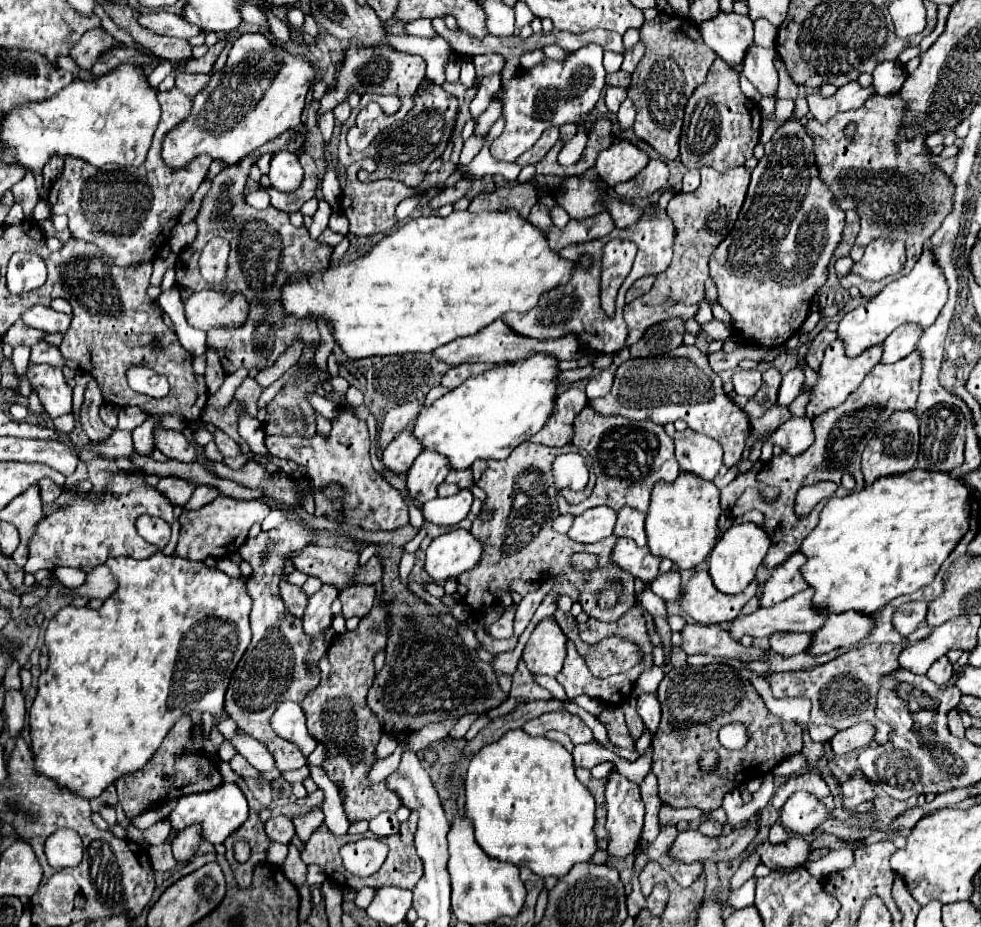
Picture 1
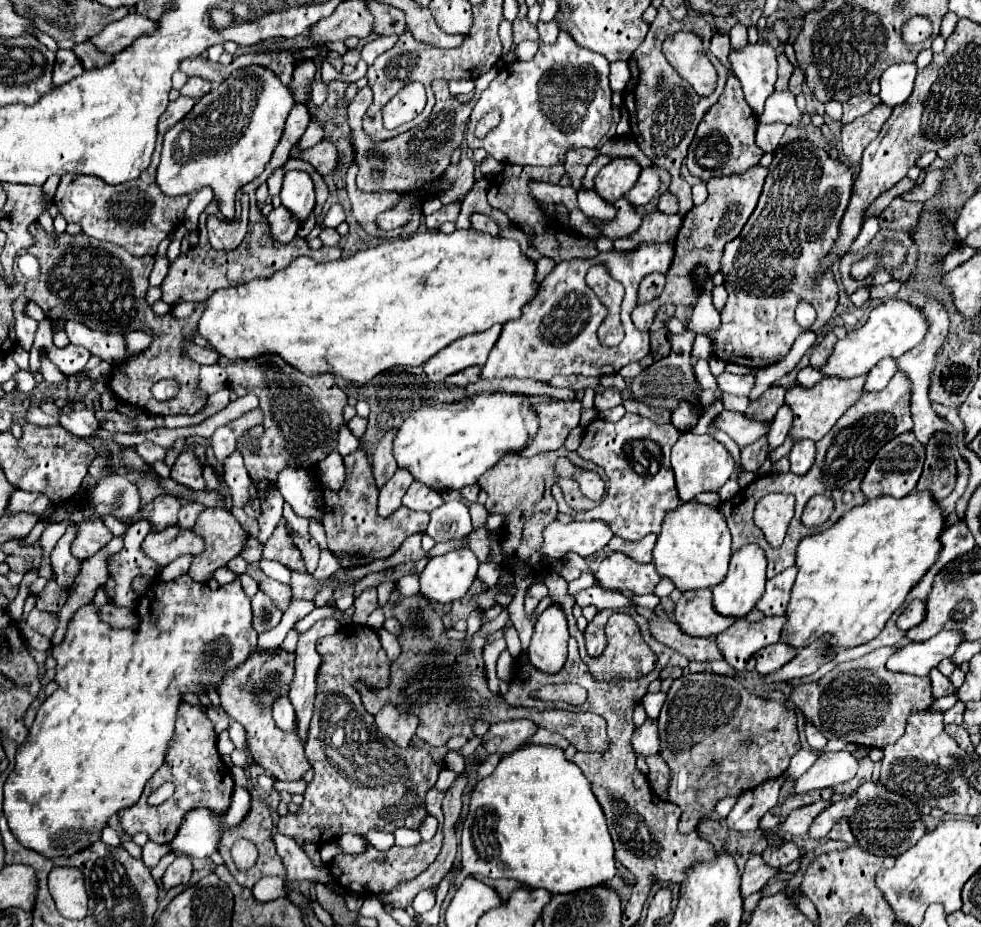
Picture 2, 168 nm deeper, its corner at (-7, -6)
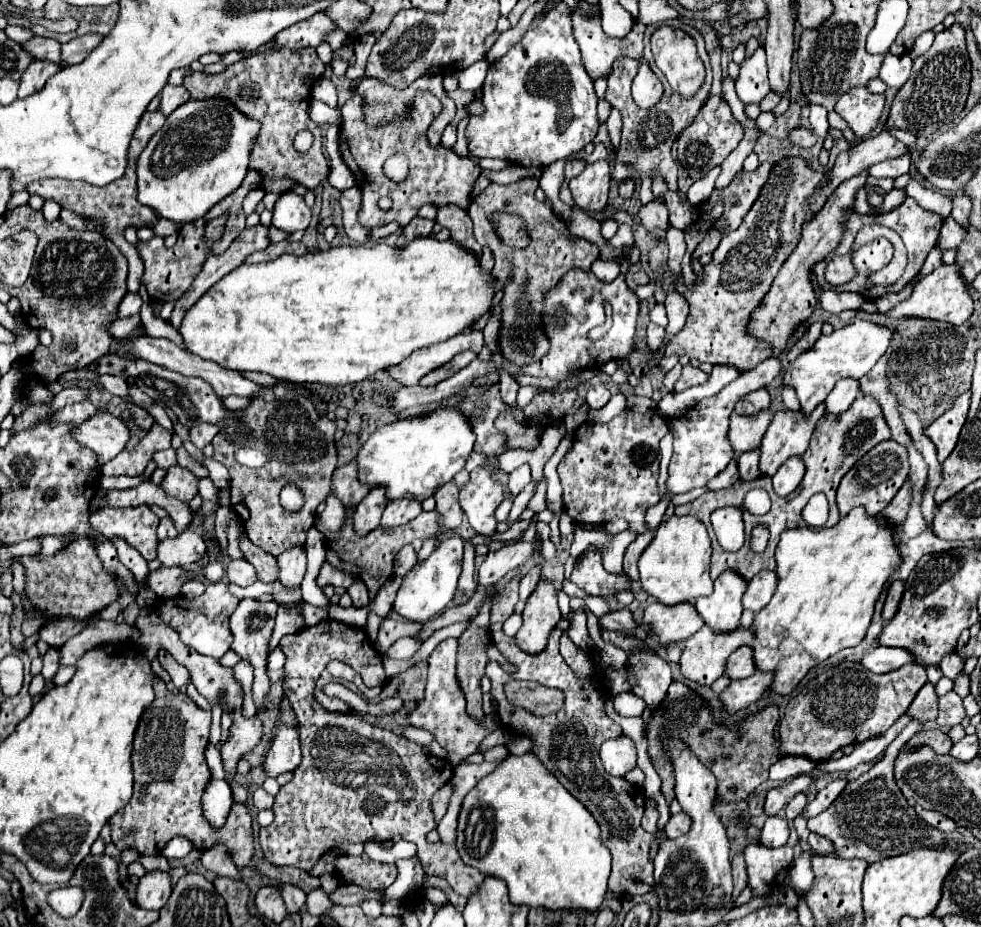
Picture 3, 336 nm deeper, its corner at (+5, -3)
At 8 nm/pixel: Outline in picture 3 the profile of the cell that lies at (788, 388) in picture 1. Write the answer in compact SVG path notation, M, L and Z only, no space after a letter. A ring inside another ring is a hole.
M759 449L739 455L737 457L737 469L739 469L739 479L741 481L751 481L759 477Z

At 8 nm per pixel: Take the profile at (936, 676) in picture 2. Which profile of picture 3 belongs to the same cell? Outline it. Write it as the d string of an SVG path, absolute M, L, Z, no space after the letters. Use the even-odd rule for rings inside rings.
M925 683L913 699L913 703L909 705L907 715L919 723L933 721L937 717L937 699L939 697L935 695L935 687L931 683Z

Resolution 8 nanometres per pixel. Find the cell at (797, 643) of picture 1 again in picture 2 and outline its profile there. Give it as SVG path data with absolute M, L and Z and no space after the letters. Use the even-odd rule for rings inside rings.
M777 642L777 644L771 644L759 652L755 652L755 658L757 658L757 672L761 674L771 674L775 670L779 670L783 664L787 664L789 660L795 658L797 652L793 652L793 648L789 648L789 644L785 642Z

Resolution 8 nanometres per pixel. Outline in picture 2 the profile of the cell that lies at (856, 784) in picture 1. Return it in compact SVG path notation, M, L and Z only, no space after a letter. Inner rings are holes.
M839 820L837 826L829 832L829 838L831 838L831 840L843 840L843 842L847 842L847 844L853 844L853 842L855 842L855 836L853 836L851 826L849 826L847 820Z

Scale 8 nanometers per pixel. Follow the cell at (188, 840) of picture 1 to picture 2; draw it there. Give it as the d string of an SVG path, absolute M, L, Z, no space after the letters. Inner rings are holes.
M175 858L173 864L167 868L167 872L163 874L163 886L165 888L173 888L173 886L179 886L179 884L187 884L189 878L191 878L191 872L193 872L193 866L191 866L191 860L189 858Z

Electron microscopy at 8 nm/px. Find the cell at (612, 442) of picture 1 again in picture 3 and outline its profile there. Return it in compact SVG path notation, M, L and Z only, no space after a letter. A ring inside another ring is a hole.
M625 409L609 423L583 423L573 437L573 447L567 457L559 463L559 479L563 487L563 505L569 517L579 525L605 525L611 519L623 517L629 521L629 529L643 533L645 511L659 503L657 495L657 477L659 477L659 441L667 435L667 421L653 409L647 413L635 413Z

